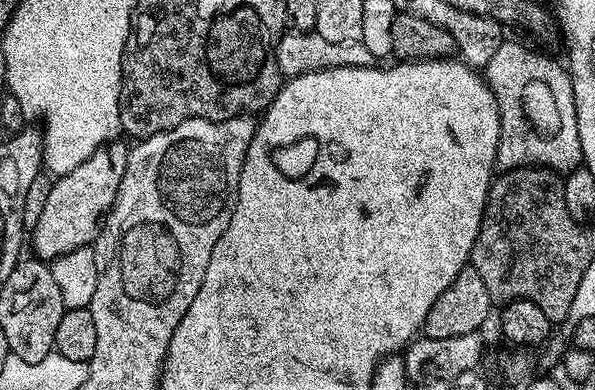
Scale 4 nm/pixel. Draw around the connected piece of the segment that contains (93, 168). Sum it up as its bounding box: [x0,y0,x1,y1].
[29,139,128,263]

